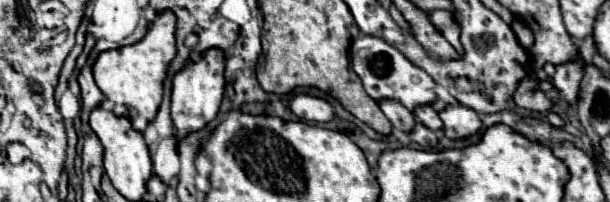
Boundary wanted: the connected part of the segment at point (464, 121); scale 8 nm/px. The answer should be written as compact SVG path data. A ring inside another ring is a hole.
M464 105L446 107L444 111L440 111L440 119L444 121L444 135L452 141L460 141L470 135L476 135L482 127L478 115Z

